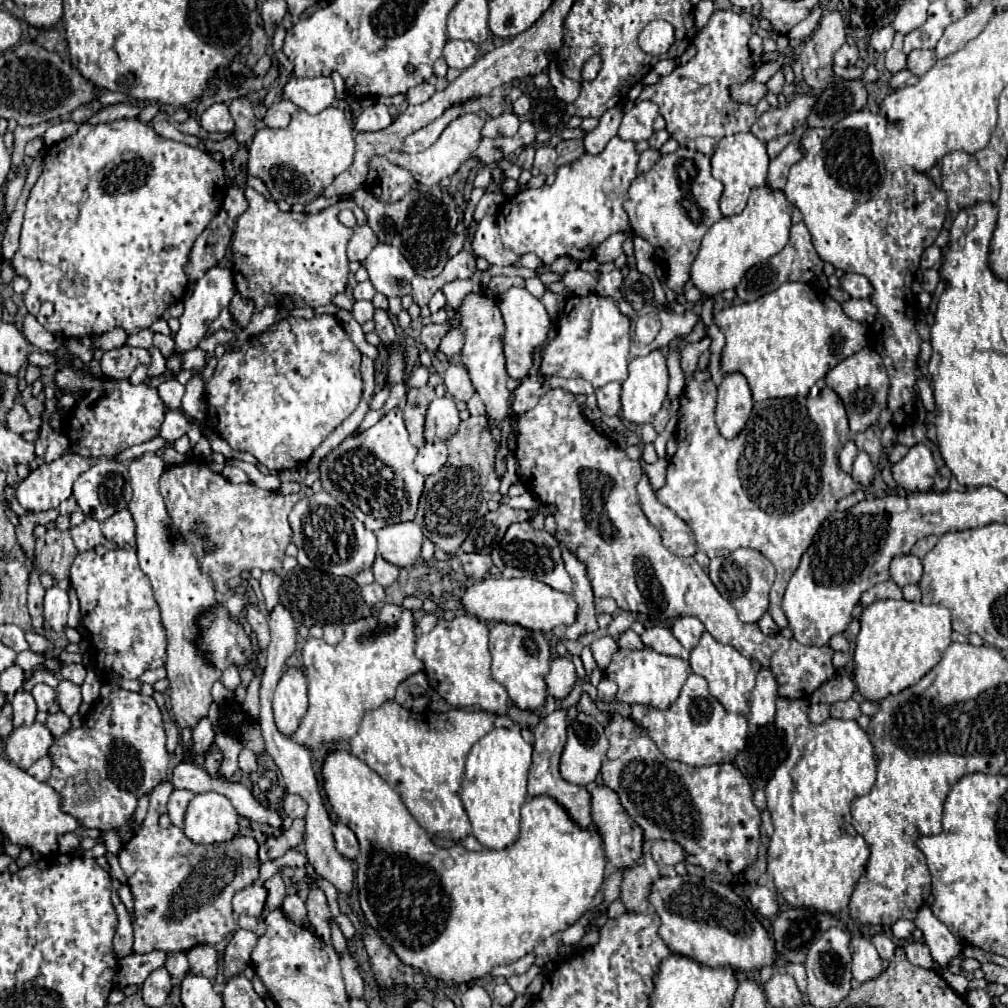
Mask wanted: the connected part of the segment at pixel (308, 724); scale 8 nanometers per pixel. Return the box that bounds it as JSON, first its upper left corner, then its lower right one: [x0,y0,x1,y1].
[292,604,424,748]

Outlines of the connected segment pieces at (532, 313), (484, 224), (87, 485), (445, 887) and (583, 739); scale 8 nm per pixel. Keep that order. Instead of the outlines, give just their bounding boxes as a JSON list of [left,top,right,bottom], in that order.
[[498,288,550,380],[472,216,520,266],[72,458,132,522],[324,750,606,986],[560,712,608,786]]

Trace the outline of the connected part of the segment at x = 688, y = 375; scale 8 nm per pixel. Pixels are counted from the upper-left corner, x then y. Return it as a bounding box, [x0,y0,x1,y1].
[680,336,710,380]

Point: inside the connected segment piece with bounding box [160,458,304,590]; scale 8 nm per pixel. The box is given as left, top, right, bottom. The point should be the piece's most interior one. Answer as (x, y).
(233, 527)

